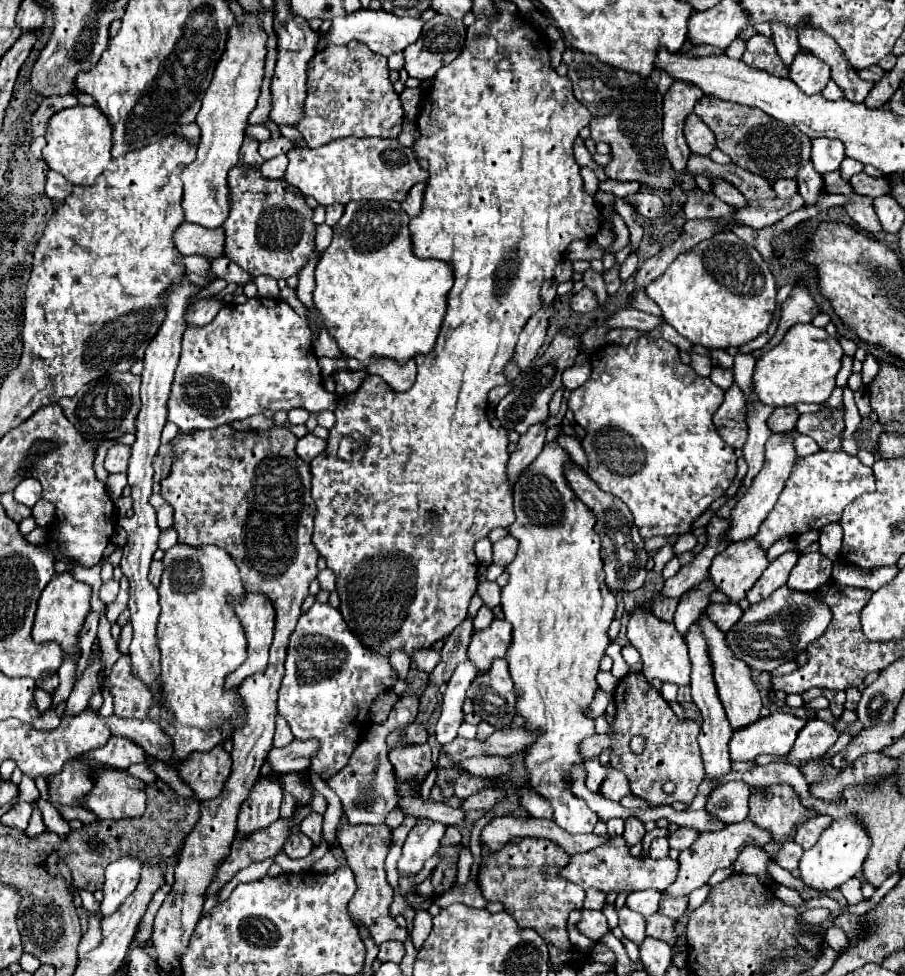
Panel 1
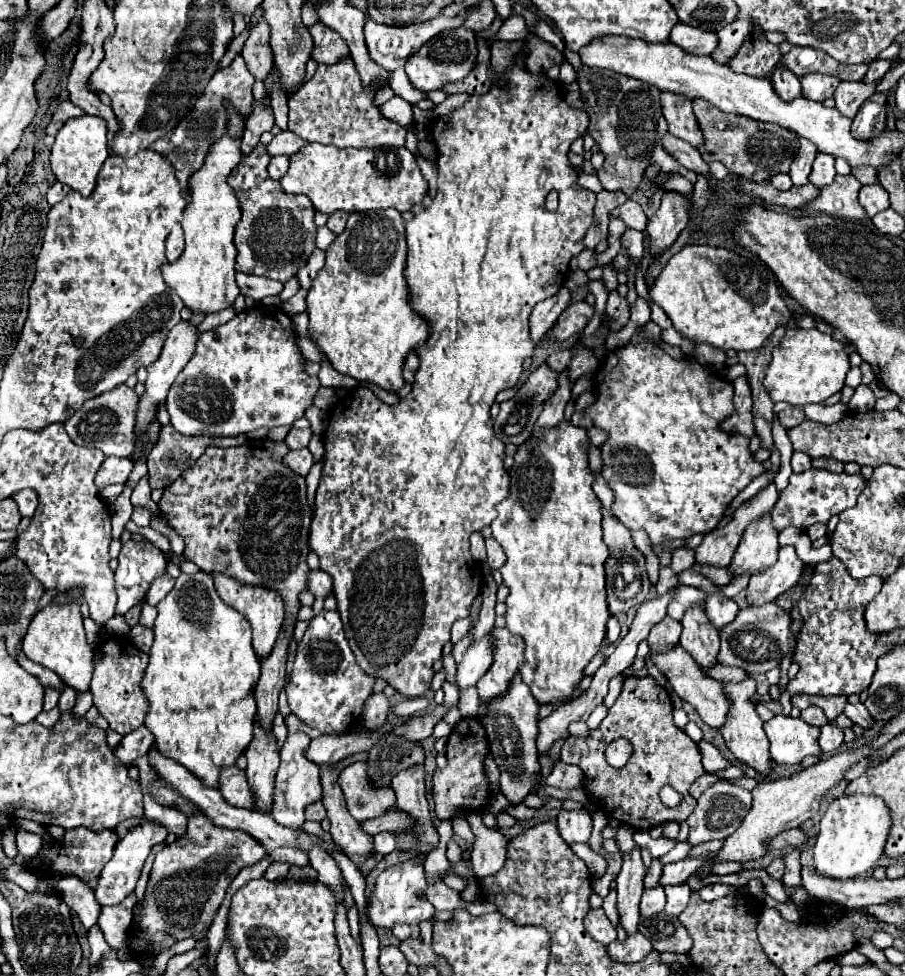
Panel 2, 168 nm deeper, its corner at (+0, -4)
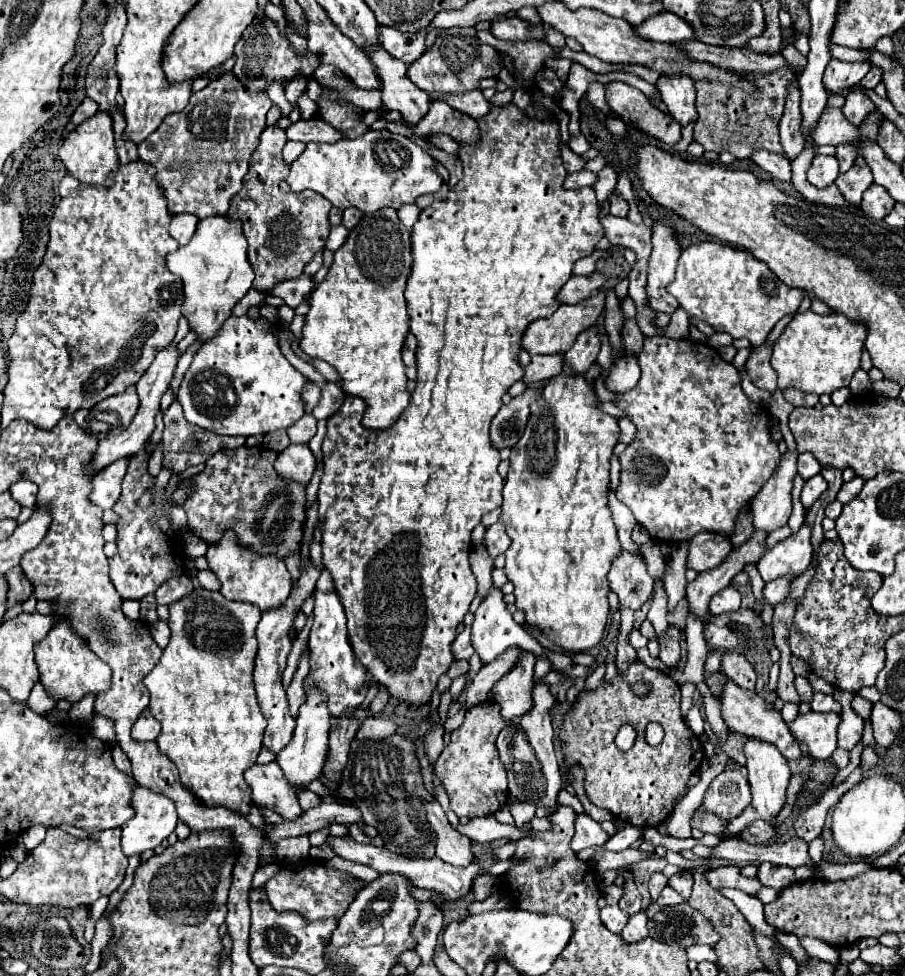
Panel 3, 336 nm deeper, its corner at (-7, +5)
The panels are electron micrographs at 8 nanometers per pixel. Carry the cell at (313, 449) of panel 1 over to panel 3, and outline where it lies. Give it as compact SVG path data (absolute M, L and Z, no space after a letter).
M289 445L285 451L279 453L275 469L279 469L283 477L291 477L293 481L307 485L315 471L315 455L309 445Z

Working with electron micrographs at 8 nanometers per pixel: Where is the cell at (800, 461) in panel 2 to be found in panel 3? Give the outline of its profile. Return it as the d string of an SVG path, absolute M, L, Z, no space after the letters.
M799 453L797 459L797 471L801 473L803 479L809 479L819 473L819 461L811 453Z

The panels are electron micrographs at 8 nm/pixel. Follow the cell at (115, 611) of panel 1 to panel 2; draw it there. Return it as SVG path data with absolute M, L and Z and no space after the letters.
M128 540L118 556L118 568L114 570L114 584L118 594L116 614L126 614L132 606L140 604L150 584L166 572L168 560L150 542Z

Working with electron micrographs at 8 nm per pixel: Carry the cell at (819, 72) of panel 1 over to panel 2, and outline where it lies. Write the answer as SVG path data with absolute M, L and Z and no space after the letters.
M806 74L800 78L802 82L802 96L814 102L824 102L826 98L832 98L840 78L830 74Z

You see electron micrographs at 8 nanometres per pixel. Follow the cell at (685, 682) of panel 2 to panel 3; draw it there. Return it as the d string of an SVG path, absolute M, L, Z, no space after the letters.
M729 677L723 683L723 691L719 695L719 703L721 703L721 717L725 721L725 725L729 727L729 731L735 733L743 733L747 737L755 737L755 739L763 739L769 743L775 743L777 749L787 757L787 759L799 759L803 757L799 743L795 743L795 739L791 737L781 713L769 705L765 699L761 699L755 691L747 691L743 687L739 687L737 683L733 683Z

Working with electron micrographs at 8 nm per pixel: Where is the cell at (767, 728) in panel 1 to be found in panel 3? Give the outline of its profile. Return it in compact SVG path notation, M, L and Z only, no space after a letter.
M809 711L805 715L797 715L795 721L787 723L795 741L805 743L809 753L817 759L829 759L837 749L837 713L815 713Z

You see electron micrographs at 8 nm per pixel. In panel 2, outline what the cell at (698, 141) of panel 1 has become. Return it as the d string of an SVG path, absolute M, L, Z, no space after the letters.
M662 92L660 94L660 104L662 104L662 114L668 122L668 132L690 142L692 146L698 146L704 142L702 132L698 128L696 116L692 112L692 100L672 94L672 92Z

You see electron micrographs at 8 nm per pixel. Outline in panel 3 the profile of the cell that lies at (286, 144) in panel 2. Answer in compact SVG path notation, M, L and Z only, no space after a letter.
M301 119L297 123L291 123L287 129L287 139L289 141L301 141L301 143L309 143L309 141L317 141L317 143L335 143L339 141L339 133L335 133L335 129L331 129L331 125L327 125L323 119Z

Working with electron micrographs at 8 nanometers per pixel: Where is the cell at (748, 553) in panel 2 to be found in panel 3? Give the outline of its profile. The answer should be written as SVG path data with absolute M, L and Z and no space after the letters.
M783 453L775 475L751 501L755 531L773 533L787 525L791 515L791 487L797 473L797 453Z

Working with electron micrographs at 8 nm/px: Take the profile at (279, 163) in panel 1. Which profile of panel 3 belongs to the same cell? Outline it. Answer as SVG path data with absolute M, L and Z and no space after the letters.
M287 141L287 145L283 147L283 161L285 163L293 163L305 149L305 143L295 143L295 141Z

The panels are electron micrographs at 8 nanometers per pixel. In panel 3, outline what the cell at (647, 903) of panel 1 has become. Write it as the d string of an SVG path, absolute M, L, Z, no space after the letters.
M665 887L657 897L657 905L675 905L675 903L683 903L683 897L671 887Z

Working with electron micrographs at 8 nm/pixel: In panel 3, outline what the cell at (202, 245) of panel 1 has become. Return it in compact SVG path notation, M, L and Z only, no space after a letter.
M179 213L173 217L171 221L171 227L169 227L169 233L179 241L179 245L187 245L195 233L195 227L197 227L197 217L191 215L191 213Z

